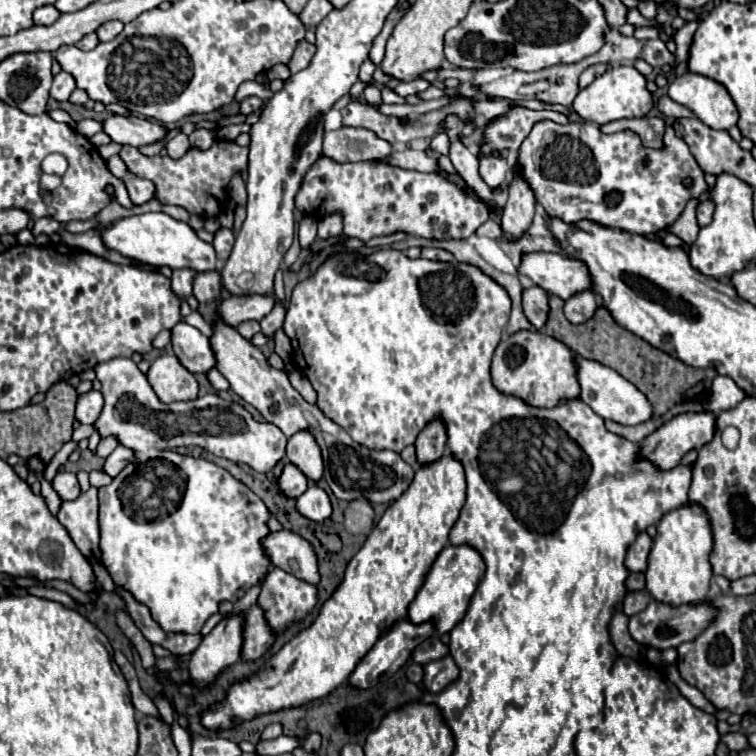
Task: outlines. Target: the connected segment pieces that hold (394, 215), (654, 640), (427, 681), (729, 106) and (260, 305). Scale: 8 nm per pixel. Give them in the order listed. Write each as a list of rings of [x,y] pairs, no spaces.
[[[320,157],[310,171],[306,173],[302,187],[296,195],[298,215],[312,215],[322,219],[324,215],[342,215],[342,233],[346,237],[354,237],[360,241],[368,241],[372,237],[384,237],[392,233],[406,233],[412,237],[436,239],[436,241],[450,241],[450,239],[468,239],[476,233],[476,229],[488,221],[488,209],[472,199],[460,185],[448,181],[438,171],[434,173],[420,173],[420,171],[406,171],[400,167],[392,167],[382,161],[364,161],[364,163],[336,163],[328,157]]]
[[[652,599],[644,611],[630,617],[628,631],[630,631],[632,639],[640,645],[656,647],[656,649],[670,649],[670,647],[678,647],[686,641],[696,639],[696,635],[700,635],[708,627],[708,623],[714,619],[714,615],[716,615],[716,609],[712,609],[708,603],[670,607],[670,605],[664,605],[664,603],[658,603]]]
[[[446,655],[442,659],[430,661],[426,665],[422,665],[424,669],[424,679],[422,685],[428,693],[440,693],[448,683],[452,683],[458,677],[458,667],[452,659],[452,655]]]
[[[684,73],[668,87],[672,101],[688,107],[712,129],[730,129],[738,121],[738,111],[726,87],[698,73]]]
[[[234,295],[230,299],[224,299],[220,303],[220,319],[232,327],[236,327],[242,321],[256,319],[260,321],[264,315],[272,311],[276,305],[274,295]]]

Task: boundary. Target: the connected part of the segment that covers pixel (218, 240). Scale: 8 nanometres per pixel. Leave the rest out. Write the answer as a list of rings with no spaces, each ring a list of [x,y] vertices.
[[[220,227],[216,233],[214,233],[214,241],[212,241],[214,249],[216,249],[216,257],[218,259],[228,259],[230,257],[230,251],[234,247],[234,233],[226,227]]]

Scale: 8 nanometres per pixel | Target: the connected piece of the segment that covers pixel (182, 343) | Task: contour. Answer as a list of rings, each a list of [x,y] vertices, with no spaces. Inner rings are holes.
[[[180,321],[176,323],[176,327],[170,329],[170,333],[172,333],[170,339],[172,349],[188,371],[206,373],[216,365],[208,337],[202,335],[196,327]]]

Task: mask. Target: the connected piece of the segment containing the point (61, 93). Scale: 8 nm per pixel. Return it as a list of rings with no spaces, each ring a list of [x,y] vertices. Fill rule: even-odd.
[[[60,71],[56,77],[54,77],[54,83],[52,83],[52,89],[50,89],[50,97],[54,97],[56,101],[68,101],[70,93],[76,89],[76,83],[72,79],[72,75],[68,75],[66,71]]]

